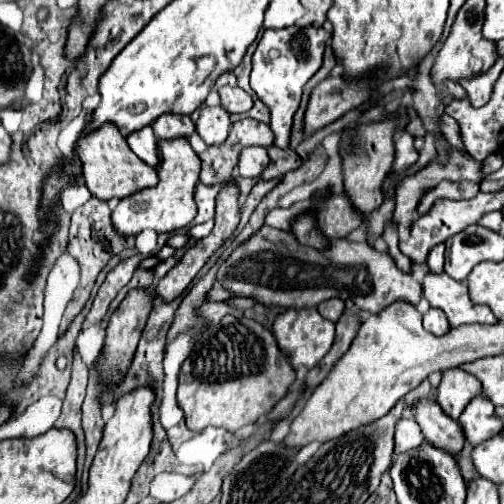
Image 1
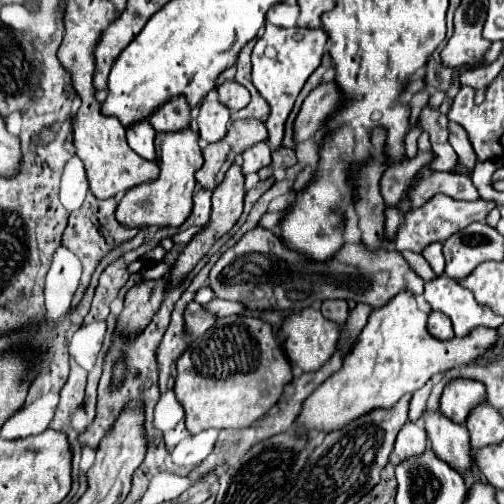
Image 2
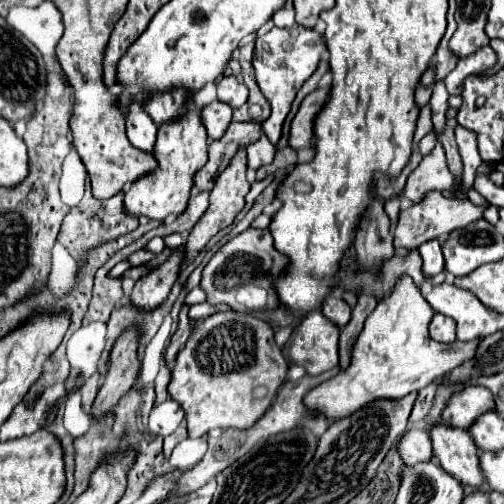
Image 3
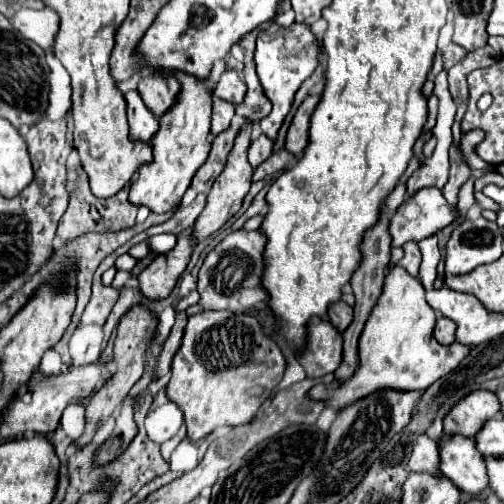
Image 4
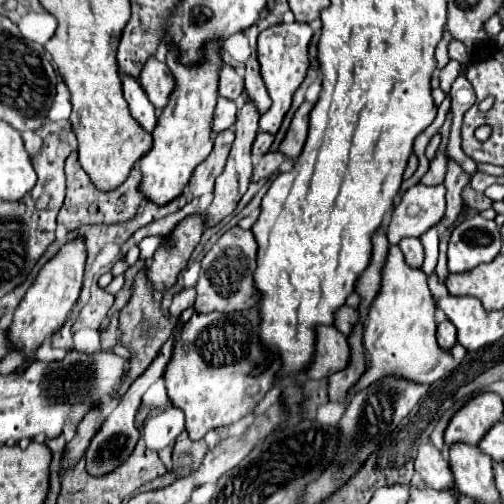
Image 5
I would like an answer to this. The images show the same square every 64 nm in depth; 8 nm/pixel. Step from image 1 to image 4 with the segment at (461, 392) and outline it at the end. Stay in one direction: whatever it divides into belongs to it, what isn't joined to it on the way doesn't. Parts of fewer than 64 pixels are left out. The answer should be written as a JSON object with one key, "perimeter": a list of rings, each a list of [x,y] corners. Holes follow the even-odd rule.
{"perimeter":[[[476,390],[462,398],[444,418],[444,434],[476,438],[480,428],[500,412],[494,392]]]}

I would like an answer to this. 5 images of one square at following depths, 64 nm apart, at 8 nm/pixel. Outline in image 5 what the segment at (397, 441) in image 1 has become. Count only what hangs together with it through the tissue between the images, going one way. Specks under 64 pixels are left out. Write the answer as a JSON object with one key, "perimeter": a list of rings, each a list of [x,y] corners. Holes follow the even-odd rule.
{"perimeter":[[[430,442],[420,444],[418,458],[416,458],[416,478],[436,490],[454,490],[454,476],[448,468],[448,460],[436,450]]]}

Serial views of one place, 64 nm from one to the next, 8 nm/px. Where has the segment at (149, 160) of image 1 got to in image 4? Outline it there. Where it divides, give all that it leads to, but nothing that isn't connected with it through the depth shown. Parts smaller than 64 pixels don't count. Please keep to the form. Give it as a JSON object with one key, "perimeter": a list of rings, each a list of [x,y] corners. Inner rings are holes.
{"perimeter":[[[128,90],[124,94],[128,104],[128,122],[130,122],[130,138],[132,140],[144,140],[148,142],[154,132],[158,130],[158,120],[144,108],[144,102],[140,100],[138,90]]]}

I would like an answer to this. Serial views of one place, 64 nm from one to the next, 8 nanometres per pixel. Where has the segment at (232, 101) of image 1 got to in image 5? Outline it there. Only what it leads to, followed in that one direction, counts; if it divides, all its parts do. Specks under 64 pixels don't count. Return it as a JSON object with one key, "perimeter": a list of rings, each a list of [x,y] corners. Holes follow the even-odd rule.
{"perimeter":[[[224,64],[220,70],[220,88],[218,94],[228,100],[238,100],[244,92],[244,80],[236,74],[236,70],[230,64]]]}

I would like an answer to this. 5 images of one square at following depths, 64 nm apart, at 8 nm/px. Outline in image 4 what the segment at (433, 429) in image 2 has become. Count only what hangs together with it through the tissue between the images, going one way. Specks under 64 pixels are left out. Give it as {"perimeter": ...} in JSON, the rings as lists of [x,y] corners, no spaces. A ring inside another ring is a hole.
{"perimeter":[[[444,434],[440,440],[440,460],[444,476],[462,492],[480,496],[488,488],[486,458],[476,450],[472,438]]]}

